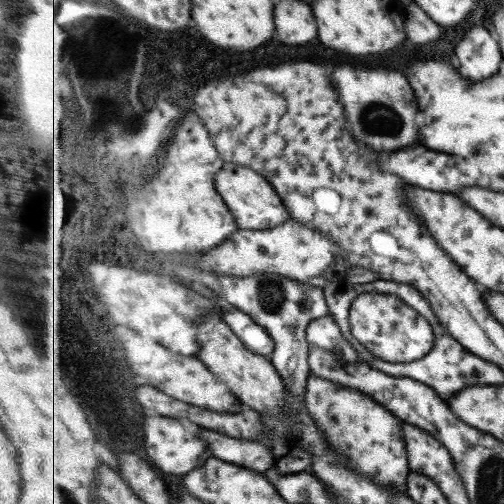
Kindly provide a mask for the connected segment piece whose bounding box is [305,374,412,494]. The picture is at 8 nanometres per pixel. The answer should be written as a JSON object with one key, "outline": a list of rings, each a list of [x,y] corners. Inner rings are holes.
{"outline":[[[311,374],[305,393],[306,408],[325,434],[327,441],[347,456],[350,467],[371,477],[393,493],[407,493],[410,455],[407,452],[403,422],[367,393],[343,387],[335,381]]]}

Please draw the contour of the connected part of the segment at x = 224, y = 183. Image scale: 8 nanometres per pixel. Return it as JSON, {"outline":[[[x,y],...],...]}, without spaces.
{"outline":[[[225,163],[215,176],[215,184],[218,185],[219,193],[226,201],[227,206],[238,220],[239,228],[255,230],[267,230],[286,223],[291,219],[291,214],[285,206],[283,197],[279,195],[273,182],[254,168],[246,167],[237,163]]]}

